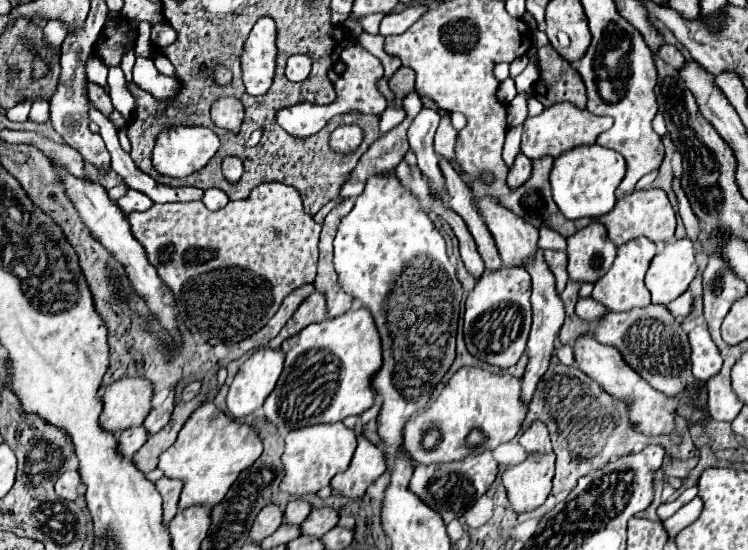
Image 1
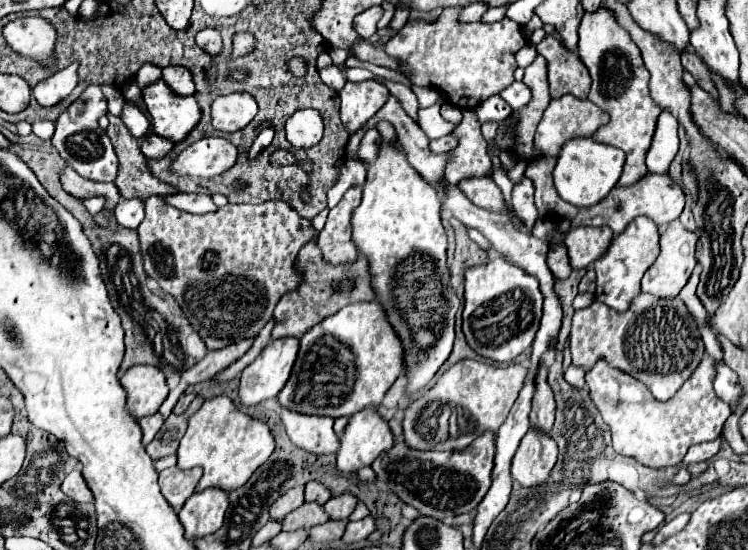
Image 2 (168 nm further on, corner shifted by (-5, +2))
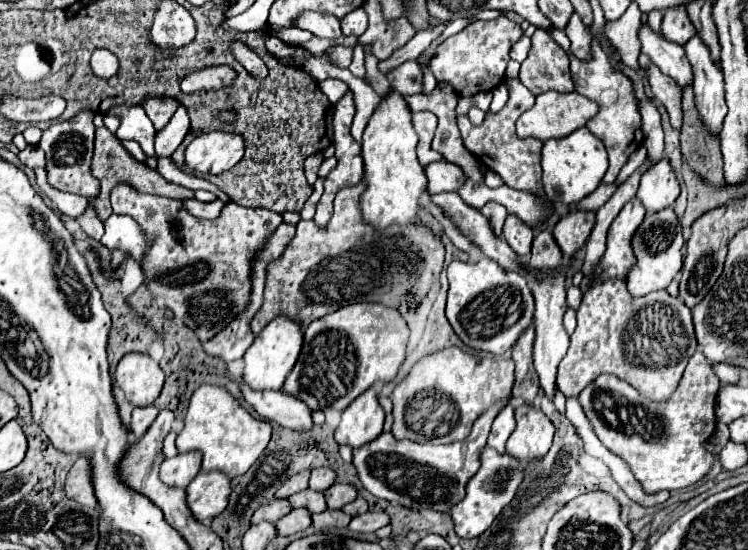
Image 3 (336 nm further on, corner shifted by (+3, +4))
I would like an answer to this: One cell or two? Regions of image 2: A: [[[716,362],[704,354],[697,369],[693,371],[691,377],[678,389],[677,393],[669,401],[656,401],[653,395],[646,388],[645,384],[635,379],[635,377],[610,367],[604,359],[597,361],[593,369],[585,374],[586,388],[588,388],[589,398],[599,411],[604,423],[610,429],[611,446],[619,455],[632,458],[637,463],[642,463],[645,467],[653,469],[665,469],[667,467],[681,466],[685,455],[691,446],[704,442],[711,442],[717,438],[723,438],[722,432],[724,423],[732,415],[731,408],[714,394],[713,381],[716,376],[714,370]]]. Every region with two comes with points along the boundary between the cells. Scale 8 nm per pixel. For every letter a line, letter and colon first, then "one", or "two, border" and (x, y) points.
A: one

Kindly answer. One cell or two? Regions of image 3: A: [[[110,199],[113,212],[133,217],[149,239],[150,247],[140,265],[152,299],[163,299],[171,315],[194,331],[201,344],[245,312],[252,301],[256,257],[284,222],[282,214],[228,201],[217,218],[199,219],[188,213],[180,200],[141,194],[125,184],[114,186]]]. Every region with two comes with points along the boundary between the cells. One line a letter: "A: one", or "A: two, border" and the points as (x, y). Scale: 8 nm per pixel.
A: one

